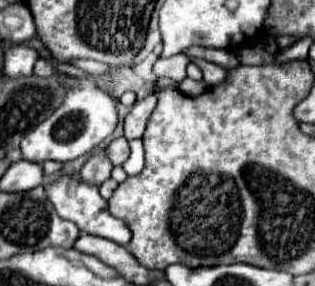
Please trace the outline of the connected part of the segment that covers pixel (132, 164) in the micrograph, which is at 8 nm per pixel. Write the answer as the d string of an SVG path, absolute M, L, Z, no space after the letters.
M131 140L129 146L131 146L131 156L123 164L123 170L129 176L137 176L143 170L143 144L141 144L141 140Z

